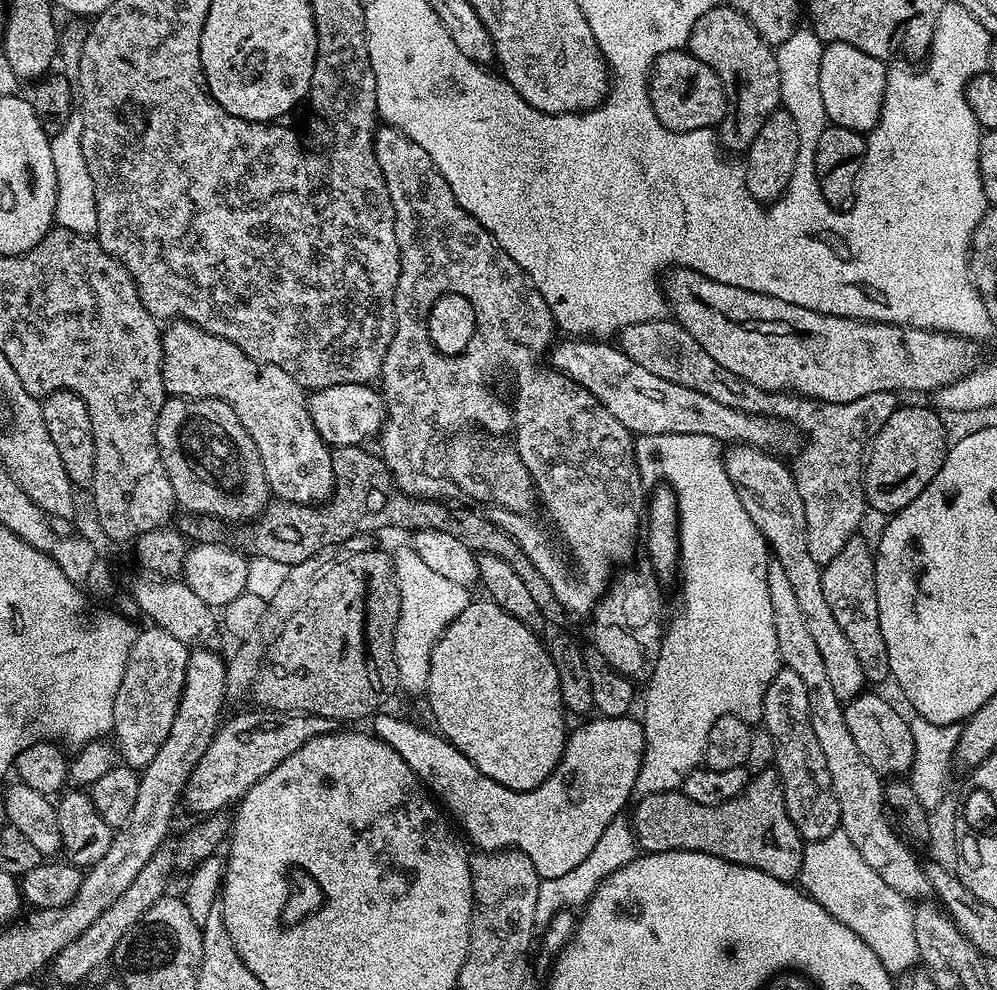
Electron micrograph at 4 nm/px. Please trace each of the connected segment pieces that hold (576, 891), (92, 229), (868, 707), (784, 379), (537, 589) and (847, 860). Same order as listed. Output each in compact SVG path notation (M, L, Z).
M624 818L610 822L610 826L606 826L602 838L598 838L594 850L590 850L590 858L586 858L580 865L574 866L574 870L570 870L570 874L562 874L562 878L541 880L538 886L538 906L534 910L537 925L547 926L559 912L583 909L588 900L596 893L598 885L606 878L610 878L610 874L614 870L618 870L636 859L637 855L638 845L636 836L632 833L631 823Z
M73 110L62 130L51 133L50 159L54 162L56 179L56 219L55 227L65 228L74 234L95 237L98 230L98 206L94 198L94 181L82 154L82 114Z
M865 690L859 696L844 704L846 727L850 730L862 758L870 762L870 766L881 777L896 778L901 774L911 773L914 762L914 738L911 723L891 704L879 696L879 691Z
M692 268L671 269L663 277L662 287L671 315L692 335L694 342L698 342L718 366L726 366L730 374L738 374L738 378L767 392L791 392L809 400L835 404L854 402L854 398L866 398L866 394L879 392L936 392L970 375L980 360L981 345L965 336L912 328L909 324L876 324L872 320L822 314L806 310L806 306L782 302L782 298L720 284Z
M346 446L335 449L332 453L332 466L336 485L327 500L314 504L295 504L285 500L273 499L264 505L263 512L251 522L233 527L231 543L237 549L251 554L253 557L272 558L289 566L298 562L306 562L306 558L314 558L327 548L343 546L347 540L355 536L376 534L379 528L405 528L408 534L422 530L438 530L441 534L450 534L458 538L462 546L477 554L494 554L506 562L526 582L529 594L533 596L538 610L542 610L545 621L549 625L560 626L566 613L554 598L554 590L550 590L550 582L542 578L538 566L526 558L522 546L514 542L510 534L494 522L490 522L480 512L463 507L455 502L443 500L425 500L418 496L407 496L398 485L383 459L375 451L367 452L364 446Z
M843 830L805 843L798 884L822 910L842 922L842 926L850 926L850 930L878 954L878 962L882 962L888 972L899 974L917 967L920 951L918 938L914 936L913 905L898 894L898 890L886 886L886 881L858 854L854 842L846 838Z

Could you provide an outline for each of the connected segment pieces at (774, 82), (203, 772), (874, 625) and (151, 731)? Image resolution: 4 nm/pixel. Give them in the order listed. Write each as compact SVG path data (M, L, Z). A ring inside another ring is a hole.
M721 6L706 10L694 30L690 30L687 51L696 56L703 64L710 66L722 78L722 86L728 95L728 113L718 125L718 139L721 149L729 153L747 153L758 132L771 112L781 107L780 99L780 62L773 45L767 44L731 6Z
M240 712L223 721L216 729L206 754L194 766L190 778L184 787L183 807L196 814L220 814L240 803L240 800L278 762L290 758L298 746L333 731L333 721L321 716L304 716L300 712ZM229 807L229 808L228 808ZM228 808L228 809L224 809Z
M857 534L846 542L842 554L834 558L834 562L823 565L820 577L822 578L822 594L826 594L826 603L834 614L838 626L842 626L842 634L846 634L846 642L854 649L858 663L862 665L865 681L872 686L880 686L890 676L890 654L886 654L886 638L882 638L882 626L878 622L878 590L876 589L876 557L871 543L863 540L863 535Z
M148 626L145 632L144 629L137 631L136 641L126 662L126 670L122 674L122 686L118 686L118 694L114 698L112 715L111 735L114 737L119 759L127 767L143 770L147 764L154 762L154 754L158 754L158 746L166 742L166 734L170 734L170 725L174 723L174 714L178 710L178 702L186 678L189 651L189 645L178 642L174 634L166 634L166 630L161 628Z

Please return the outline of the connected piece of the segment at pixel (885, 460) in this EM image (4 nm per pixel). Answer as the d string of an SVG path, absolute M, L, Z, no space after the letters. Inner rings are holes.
M920 404L898 406L894 414L886 418L882 430L872 437L864 466L864 499L873 513L880 508L895 508L901 512L934 482L934 474L942 470L950 439L940 421L941 413L937 412Z

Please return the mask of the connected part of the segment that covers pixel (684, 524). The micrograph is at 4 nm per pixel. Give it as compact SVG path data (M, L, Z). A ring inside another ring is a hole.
M662 434L641 436L634 447L644 485L656 486L663 481L675 494L680 515L680 605L667 621L656 665L646 681L648 689L642 692L644 761L636 779L637 793L674 792L690 770L701 767L710 726L718 718L737 716L749 726L764 719L766 686L782 667L778 637L774 635L774 606L768 601L770 549L750 514L744 512L742 498L738 498L738 490L726 472L720 441L706 434Z

